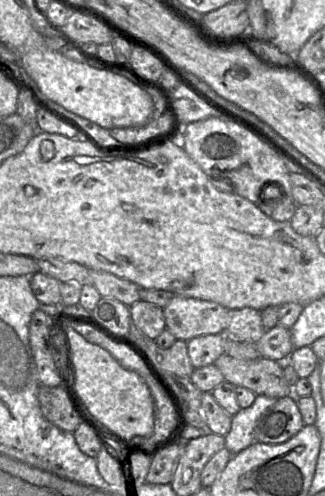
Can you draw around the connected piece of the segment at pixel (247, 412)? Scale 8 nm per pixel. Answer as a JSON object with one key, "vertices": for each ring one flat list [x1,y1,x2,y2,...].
{"vertices":[[256,395,251,406,241,408,232,416,231,428,224,436,225,447,231,454,237,454,255,441,254,429,258,420,277,400,264,395]]}

